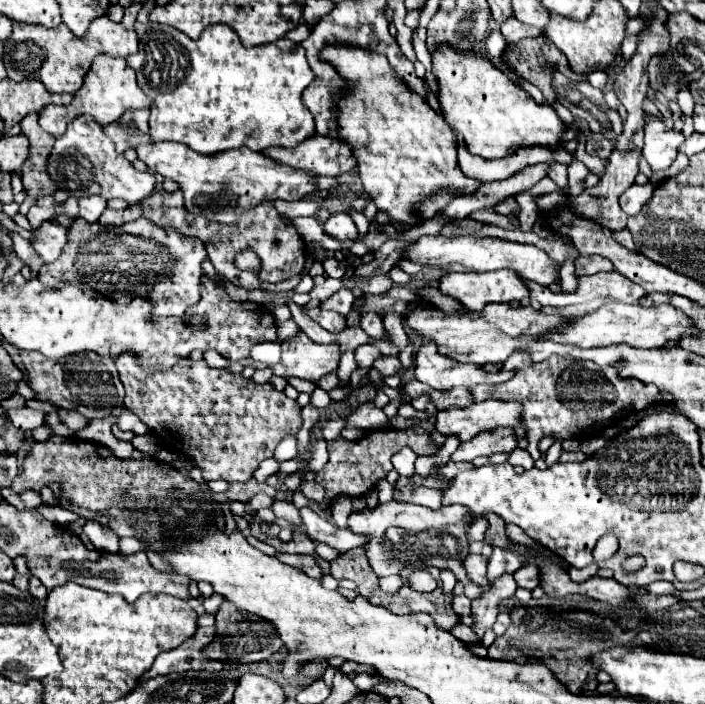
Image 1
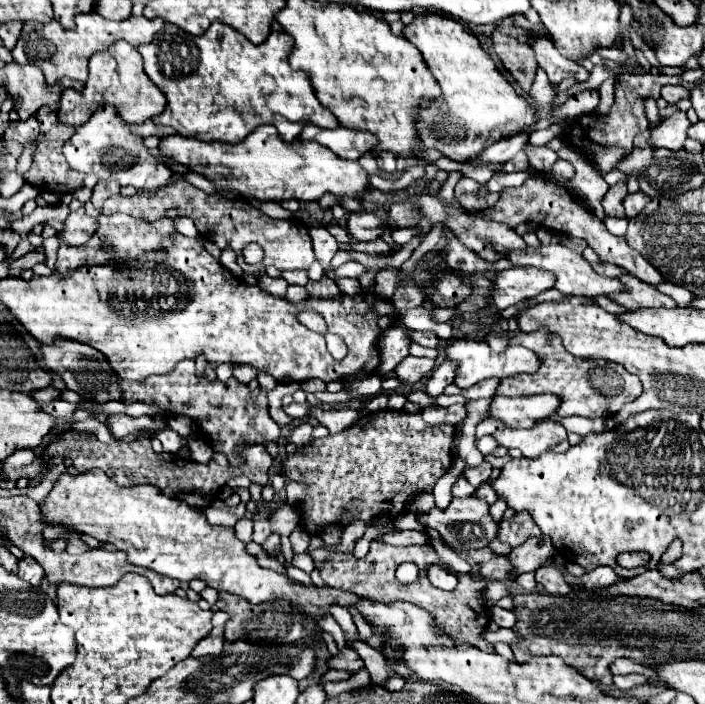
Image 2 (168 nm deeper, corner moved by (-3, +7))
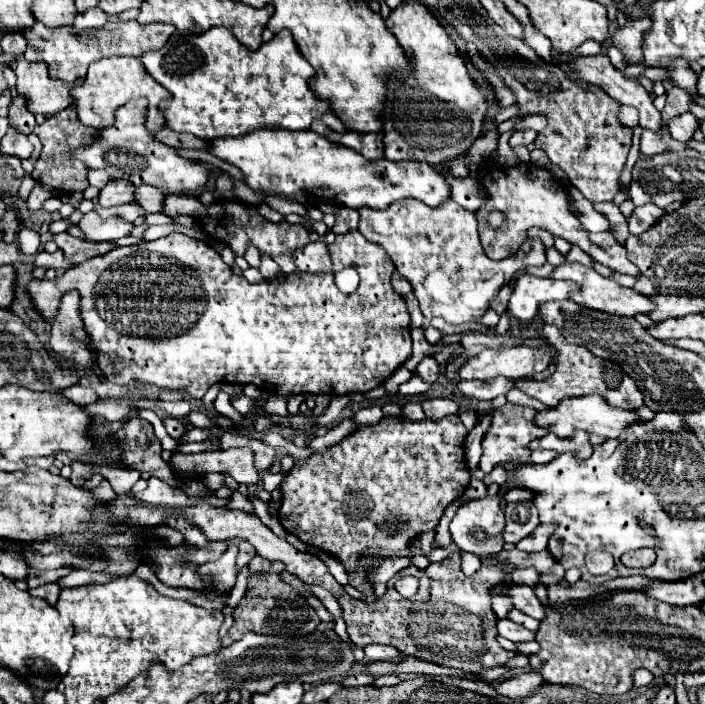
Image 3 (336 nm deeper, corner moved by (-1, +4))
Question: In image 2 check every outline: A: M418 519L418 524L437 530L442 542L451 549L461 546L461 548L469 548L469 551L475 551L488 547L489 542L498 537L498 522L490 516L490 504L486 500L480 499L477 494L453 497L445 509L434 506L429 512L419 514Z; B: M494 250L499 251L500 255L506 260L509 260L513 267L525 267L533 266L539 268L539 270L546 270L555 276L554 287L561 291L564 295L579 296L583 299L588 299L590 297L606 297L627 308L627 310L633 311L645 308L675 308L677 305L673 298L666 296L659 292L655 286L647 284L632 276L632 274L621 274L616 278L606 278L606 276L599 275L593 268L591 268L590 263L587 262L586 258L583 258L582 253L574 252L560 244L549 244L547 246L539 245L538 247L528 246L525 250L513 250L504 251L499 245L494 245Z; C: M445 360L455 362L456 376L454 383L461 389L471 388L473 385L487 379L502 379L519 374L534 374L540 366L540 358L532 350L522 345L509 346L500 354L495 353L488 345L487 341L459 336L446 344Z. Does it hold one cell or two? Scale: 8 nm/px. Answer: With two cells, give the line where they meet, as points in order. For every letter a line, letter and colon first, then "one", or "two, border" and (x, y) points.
A: one
B: two, border (618, 279), (623, 288), (619, 292), (611, 292), (606, 297)
C: one

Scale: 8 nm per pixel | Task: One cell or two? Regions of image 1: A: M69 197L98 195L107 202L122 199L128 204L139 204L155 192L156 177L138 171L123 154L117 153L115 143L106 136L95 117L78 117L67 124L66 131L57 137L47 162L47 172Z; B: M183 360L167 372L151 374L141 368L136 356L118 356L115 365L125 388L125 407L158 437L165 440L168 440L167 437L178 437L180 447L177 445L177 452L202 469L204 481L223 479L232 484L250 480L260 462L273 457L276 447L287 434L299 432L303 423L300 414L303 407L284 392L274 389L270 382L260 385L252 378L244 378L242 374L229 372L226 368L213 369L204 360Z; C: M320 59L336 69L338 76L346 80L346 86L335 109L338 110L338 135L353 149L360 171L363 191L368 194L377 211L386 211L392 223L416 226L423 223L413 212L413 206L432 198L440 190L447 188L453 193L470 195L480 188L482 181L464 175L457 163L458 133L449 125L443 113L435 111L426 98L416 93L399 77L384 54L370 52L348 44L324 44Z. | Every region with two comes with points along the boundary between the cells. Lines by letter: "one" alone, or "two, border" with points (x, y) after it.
A: one
B: one
C: one

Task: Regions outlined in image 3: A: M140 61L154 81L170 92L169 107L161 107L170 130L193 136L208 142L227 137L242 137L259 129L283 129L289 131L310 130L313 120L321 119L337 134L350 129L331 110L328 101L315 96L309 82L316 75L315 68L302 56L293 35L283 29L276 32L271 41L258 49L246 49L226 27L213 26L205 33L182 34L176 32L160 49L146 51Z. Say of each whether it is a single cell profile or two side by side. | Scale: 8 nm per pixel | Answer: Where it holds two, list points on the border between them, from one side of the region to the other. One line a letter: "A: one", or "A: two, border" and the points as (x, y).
A: one

